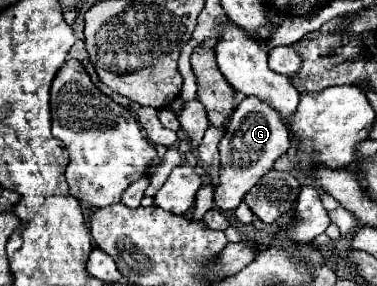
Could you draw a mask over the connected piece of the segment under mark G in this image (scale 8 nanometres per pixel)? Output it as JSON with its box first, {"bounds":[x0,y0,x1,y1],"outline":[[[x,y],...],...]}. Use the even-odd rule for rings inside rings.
{"bounds":[214,97,290,211],"outline":[[[246,97],[232,113],[232,121],[226,125],[226,133],[218,145],[220,151],[220,185],[214,193],[216,207],[220,211],[236,209],[244,193],[256,185],[256,181],[268,173],[278,157],[290,149],[290,135],[282,119],[270,105],[256,97]]]}

